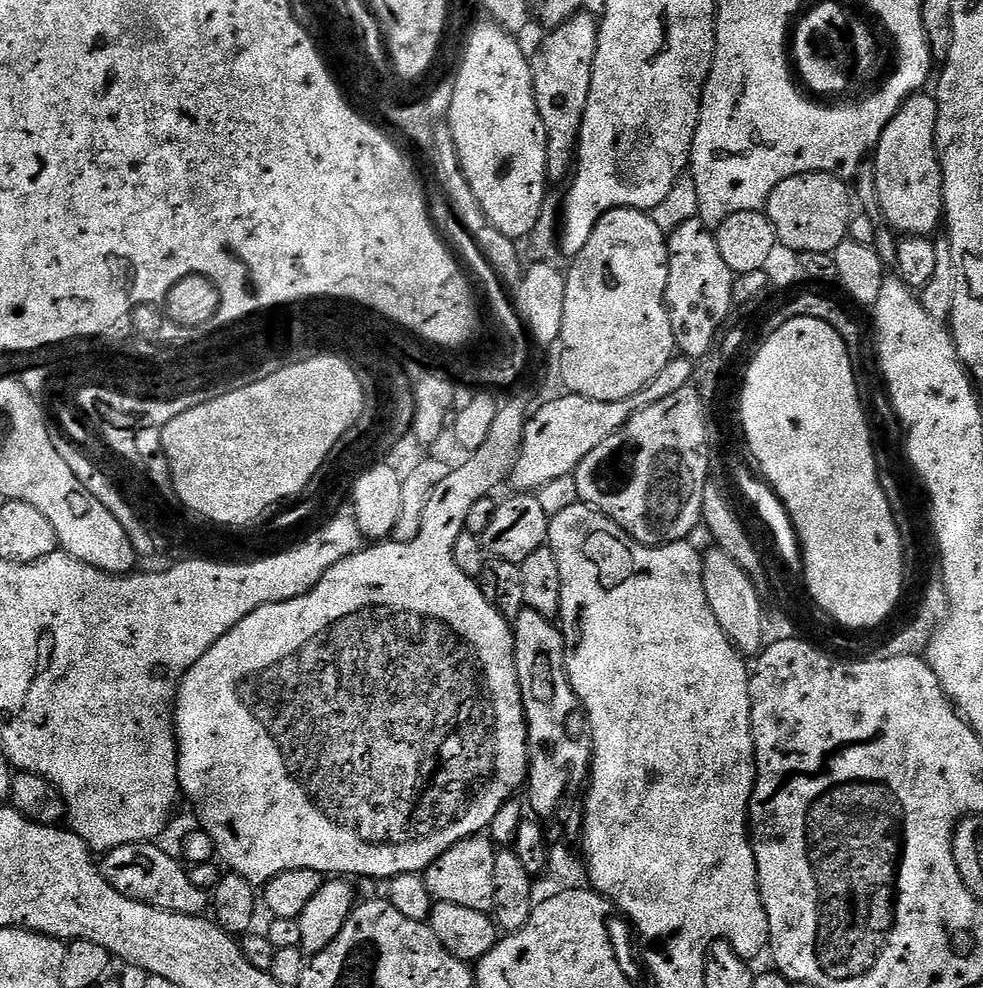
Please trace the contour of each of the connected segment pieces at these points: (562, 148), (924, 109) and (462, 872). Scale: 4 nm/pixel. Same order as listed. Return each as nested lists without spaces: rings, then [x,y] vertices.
[[[581,10],[562,27],[551,29],[547,35],[536,56],[534,52],[531,57],[532,81],[538,114],[542,114],[542,122],[546,126],[549,181],[567,181],[573,175],[578,160],[580,127],[586,114],[586,102],[590,98],[590,78],[598,50],[600,26],[593,13]]]
[[[924,95],[909,96],[905,100],[898,114],[890,118],[886,130],[882,130],[874,153],[878,202],[886,222],[901,237],[931,237],[932,231],[939,224],[941,227],[945,219],[944,175],[936,154],[938,106],[935,95]]]
[[[487,835],[471,836],[446,850],[422,875],[433,901],[454,902],[470,910],[491,913],[494,902],[494,858],[498,851]]]

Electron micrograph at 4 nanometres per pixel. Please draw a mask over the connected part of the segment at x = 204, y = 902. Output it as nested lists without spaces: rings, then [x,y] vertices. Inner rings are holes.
[[[152,842],[127,844],[105,852],[100,864],[100,873],[112,883],[114,890],[123,892],[132,900],[187,916],[207,913],[210,908],[209,893],[190,882],[185,865],[179,859],[176,861],[170,853],[163,852],[162,849],[155,848],[156,846]]]

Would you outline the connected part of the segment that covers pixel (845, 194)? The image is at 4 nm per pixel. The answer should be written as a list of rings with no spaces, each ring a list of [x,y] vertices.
[[[825,172],[798,174],[778,182],[774,194],[770,194],[766,215],[774,226],[777,241],[794,254],[804,252],[835,253],[842,241],[849,239],[849,228],[853,224],[854,196],[849,185],[836,176]]]

